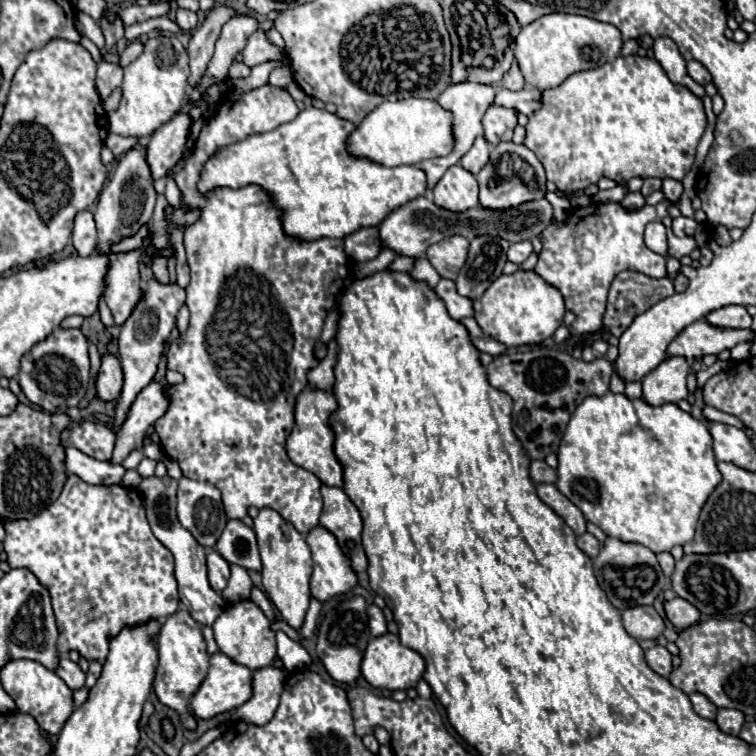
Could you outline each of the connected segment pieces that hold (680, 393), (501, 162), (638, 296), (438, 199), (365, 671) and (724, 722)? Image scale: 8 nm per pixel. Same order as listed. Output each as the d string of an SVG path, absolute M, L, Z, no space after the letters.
M680 355L668 357L650 371L642 379L642 399L648 405L664 405L664 403L678 403L680 399L688 397L686 377L688 377L688 361Z
M512 141L492 147L490 161L476 175L476 179L480 183L480 205L488 209L508 209L546 195L546 173L542 163L526 145L516 145Z
M622 271L620 275L616 275L616 279L610 285L608 305L606 305L606 313L604 313L604 319L602 319L604 329L608 329L610 335L620 337L636 315L644 313L648 307L652 307L658 301L670 297L672 293L674 293L674 285L668 277L654 279L654 277L648 277L648 275L638 273L638 271Z
M452 165L434 185L432 201L450 211L468 211L478 205L478 183L462 165Z
M392 633L374 637L374 639L368 643L368 647L366 647L366 651L364 651L364 659L362 659L362 677L364 677L372 687L390 689L390 691L416 687L416 683L420 681L424 669L426 669L426 667L424 667L422 655L416 653L414 649L410 649L410 647L404 647L404 645L400 643L398 635L392 635Z
M720 709L716 717L718 727L728 735L738 735L744 723L744 713L738 709Z

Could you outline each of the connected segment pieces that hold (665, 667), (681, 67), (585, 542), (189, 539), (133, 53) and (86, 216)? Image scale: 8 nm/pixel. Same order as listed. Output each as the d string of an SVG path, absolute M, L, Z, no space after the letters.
M656 645L656 647L648 649L646 651L646 661L648 661L650 669L656 671L658 675L662 675L666 679L670 677L670 673L672 673L672 655L670 655L670 651L666 647Z
M658 37L654 41L654 57L660 61L660 65L664 67L666 75L670 77L672 83L678 83L678 85L686 85L694 95L698 97L704 97L704 87L698 85L686 71L686 61L684 57L680 55L676 43L668 37Z
M584 533L584 535L578 537L578 547L580 547L588 557L594 559L594 557L598 555L598 551L600 551L600 541L598 541L594 535Z
M144 477L142 483L138 485L138 491L146 503L146 515L148 515L148 523L152 527L152 533L156 535L156 539L174 555L174 577L178 583L178 591L180 591L180 603L188 609L188 613L200 623L200 625L212 625L218 615L224 611L226 601L222 599L222 595L218 595L216 591L212 591L208 577L206 577L206 553L204 547L198 545L198 541L192 537L192 533L188 529L184 529L176 517L176 489L178 489L178 481L172 477Z
M140 41L130 43L130 45L120 53L120 61L118 61L118 65L120 65L120 67L130 65L130 63L140 55L140 51L142 51L142 43L140 43Z
M80 211L76 215L72 245L80 257L88 257L96 249L96 223L90 211Z

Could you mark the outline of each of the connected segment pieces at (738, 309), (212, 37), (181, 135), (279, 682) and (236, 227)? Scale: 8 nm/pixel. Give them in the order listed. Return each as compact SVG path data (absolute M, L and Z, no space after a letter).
M726 305L720 307L716 311L712 311L706 317L708 323L716 325L716 327L740 327L740 329L750 329L752 325L752 317L748 315L746 307L742 305Z
M214 7L208 17L204 19L204 23L200 27L194 29L190 41L188 41L188 57L190 57L190 77L188 77L188 85L190 87L198 87L202 77L206 75L210 57L214 55L214 43L220 35L220 27L232 17L236 15L232 9L228 7Z
M176 113L164 127L154 131L146 145L146 163L150 167L152 179L164 177L180 159L186 137L190 133L188 113Z
M274 665L256 669L254 683L252 683L254 695L248 703L238 707L232 717L238 721L248 721L248 723L256 723L256 725L268 723L278 707L280 693L284 689L284 679L286 679L286 671L278 669Z
M266 83L252 91L230 89L218 101L216 113L202 127L186 167L174 175L174 181L182 191L182 203L190 209L200 209L200 217L184 229L184 249L190 267L190 283L186 287L190 327L182 337L182 345L174 341L166 351L166 367L182 373L184 381L180 385L164 385L168 409L154 427L160 435L164 453L180 465L184 477L206 481L220 489L228 519L244 519L248 507L272 507L306 535L318 525L322 513L322 483L314 473L294 465L288 459L284 445L294 427L294 399L302 387L308 385L308 369L318 363L314 357L314 345L320 339L324 319L336 305L336 297L350 273L344 239L324 237L302 241L286 235L282 227L282 211L258 185L246 185L240 189L216 187L208 193L198 191L200 171L222 147L254 133L268 133L278 125L292 121L296 115L298 107L282 87Z

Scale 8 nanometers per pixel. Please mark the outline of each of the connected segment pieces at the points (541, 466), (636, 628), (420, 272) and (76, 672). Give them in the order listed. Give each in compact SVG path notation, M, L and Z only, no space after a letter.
M532 461L530 463L530 477L534 483L556 483L558 475L546 461Z
M630 607L622 613L624 629L634 639L656 639L664 631L664 621L654 607Z
M420 257L412 269L412 277L418 279L418 281L426 281L430 287L436 287L436 283L440 281L440 275L438 271L428 263L428 259Z
M62 657L60 659L60 665L58 665L58 669L56 669L56 675L60 677L60 679L64 679L64 683L70 687L70 689L80 689L80 687L84 687L84 673L82 673L82 669L78 667L78 663L74 663L74 661L70 661L68 657Z

